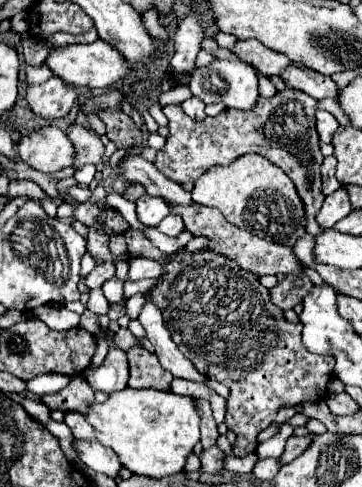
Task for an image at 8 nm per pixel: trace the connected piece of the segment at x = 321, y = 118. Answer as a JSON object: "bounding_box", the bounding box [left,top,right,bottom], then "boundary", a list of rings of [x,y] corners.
{"bounding_box":[316,110,338,142],"boundary":[[[316,110],[316,130],[320,136],[320,142],[330,142],[330,138],[334,136],[334,132],[338,130],[338,122],[336,118],[326,112],[326,110]]]}

